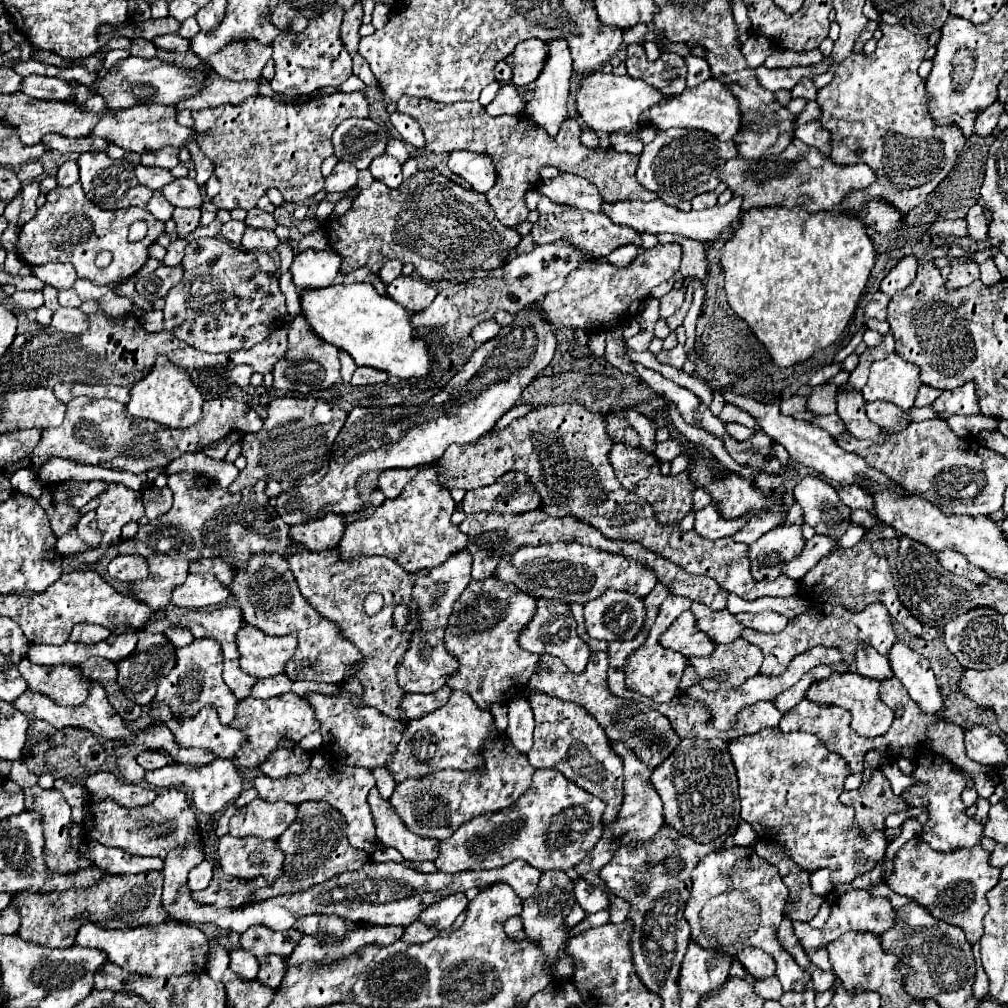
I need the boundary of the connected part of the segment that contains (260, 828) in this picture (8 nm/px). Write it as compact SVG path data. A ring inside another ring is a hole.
M253 799L249 805L237 809L231 817L229 833L233 837L259 837L275 839L279 837L297 817L297 807L285 801L269 803L263 799Z

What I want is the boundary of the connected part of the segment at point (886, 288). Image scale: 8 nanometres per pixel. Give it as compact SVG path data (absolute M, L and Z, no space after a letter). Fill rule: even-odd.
M915 255L901 257L897 261L897 265L881 281L881 285L879 285L881 291L891 295L891 293L897 293L897 291L905 289L915 279L915 271L917 271L917 257Z

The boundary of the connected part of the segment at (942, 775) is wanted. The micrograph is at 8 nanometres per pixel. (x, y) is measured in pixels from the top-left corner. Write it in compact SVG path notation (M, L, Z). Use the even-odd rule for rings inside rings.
M925 749L917 755L917 767L913 769L911 777L915 779L915 785L911 785L899 797L913 807L929 807L929 823L923 825L920 837L931 845L931 849L951 851L961 847L973 847L981 841L983 825L975 817L965 815L965 805L961 801L961 791L967 785L963 769L953 765L947 757Z

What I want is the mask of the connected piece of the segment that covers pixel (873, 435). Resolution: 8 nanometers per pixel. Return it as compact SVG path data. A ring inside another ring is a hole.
M839 391L837 393L837 415L847 425L847 431L855 435L857 439L865 441L877 441L885 435L889 435L885 429L879 429L879 425L871 423L865 415L865 401L859 391Z

